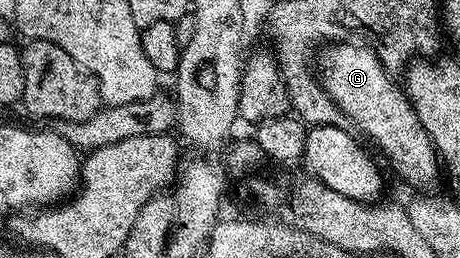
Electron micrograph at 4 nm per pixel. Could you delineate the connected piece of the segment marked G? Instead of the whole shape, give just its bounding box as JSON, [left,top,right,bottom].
[316,43,443,190]

